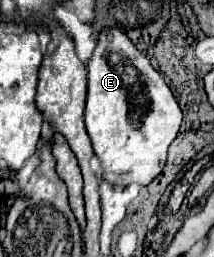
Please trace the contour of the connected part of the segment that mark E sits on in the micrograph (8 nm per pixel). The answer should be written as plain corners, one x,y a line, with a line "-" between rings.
103,29
97,47
87,63
89,91
85,107
85,127
93,151
101,161
103,179
113,185
151,183
165,165
167,147
177,137
181,109
145,55
119,29

